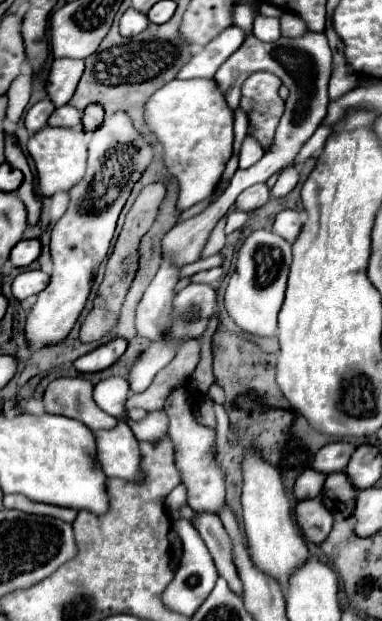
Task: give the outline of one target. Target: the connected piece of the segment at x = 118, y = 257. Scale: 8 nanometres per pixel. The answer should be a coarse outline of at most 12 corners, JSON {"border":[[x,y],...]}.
{"border":[[147,185],[127,213],[79,341],[117,327],[139,267],[139,243],[165,199]]}

